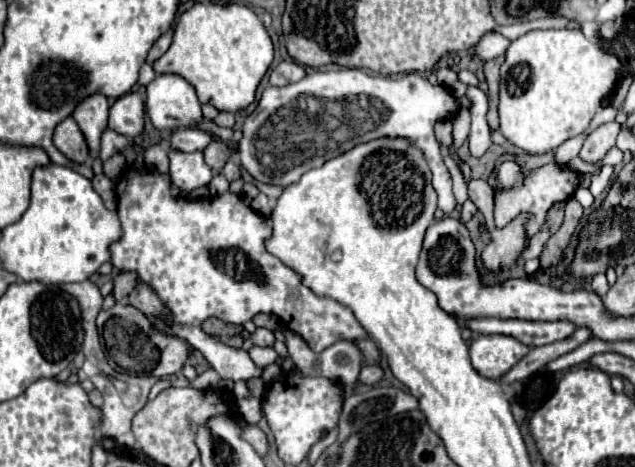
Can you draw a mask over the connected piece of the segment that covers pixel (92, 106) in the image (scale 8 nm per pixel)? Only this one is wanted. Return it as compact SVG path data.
M95 94L95 96L87 96L87 100L81 100L75 108L75 112L71 114L81 132L87 138L91 156L95 158L99 154L99 138L101 132L107 128L107 116L109 116L109 104L107 98L103 94Z

